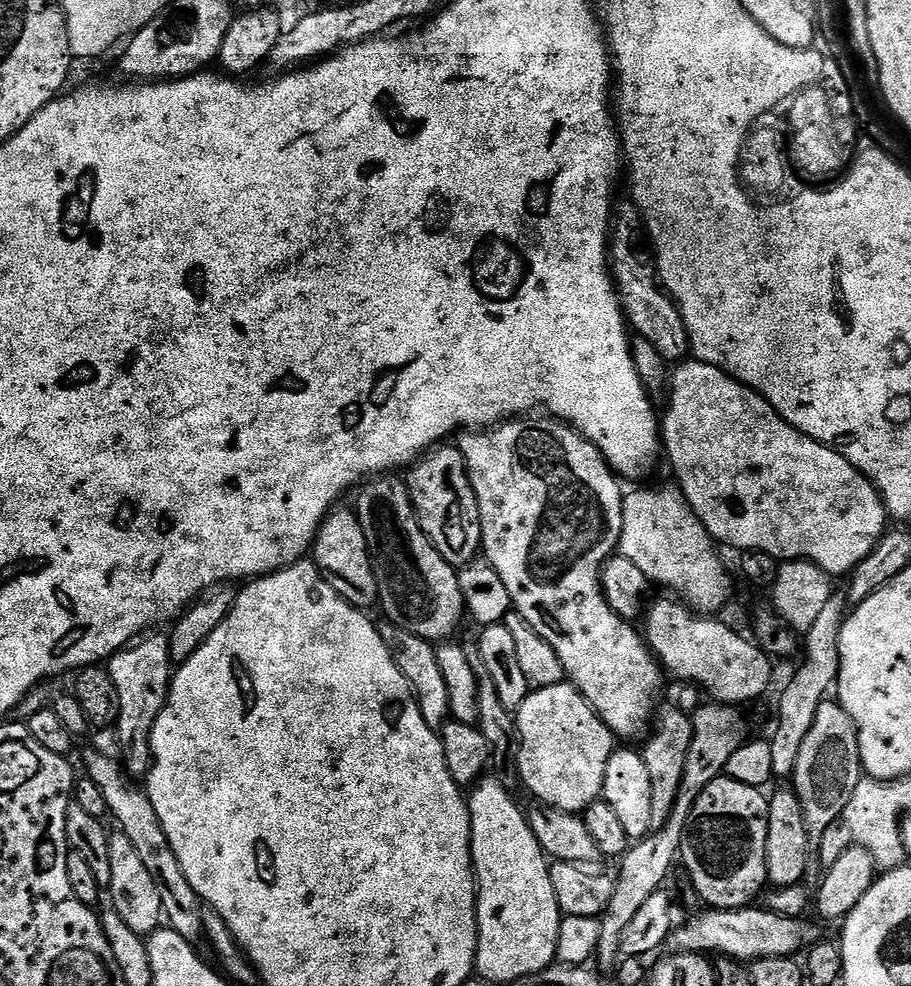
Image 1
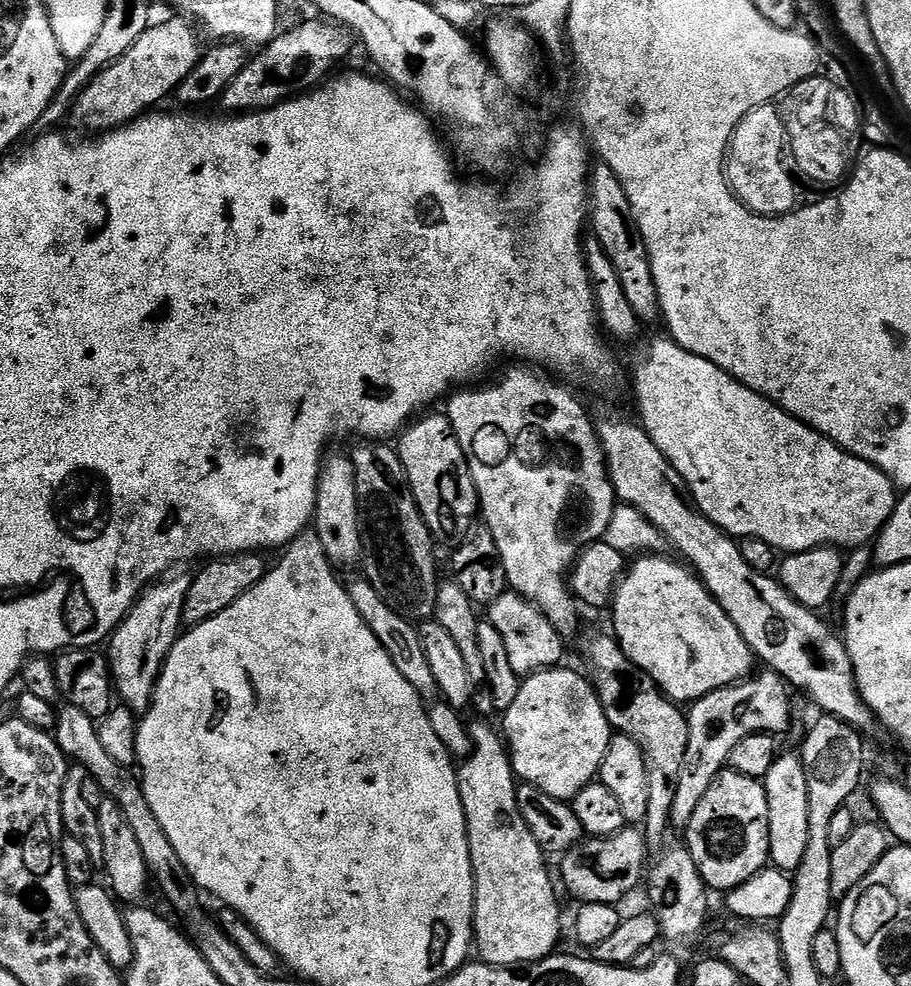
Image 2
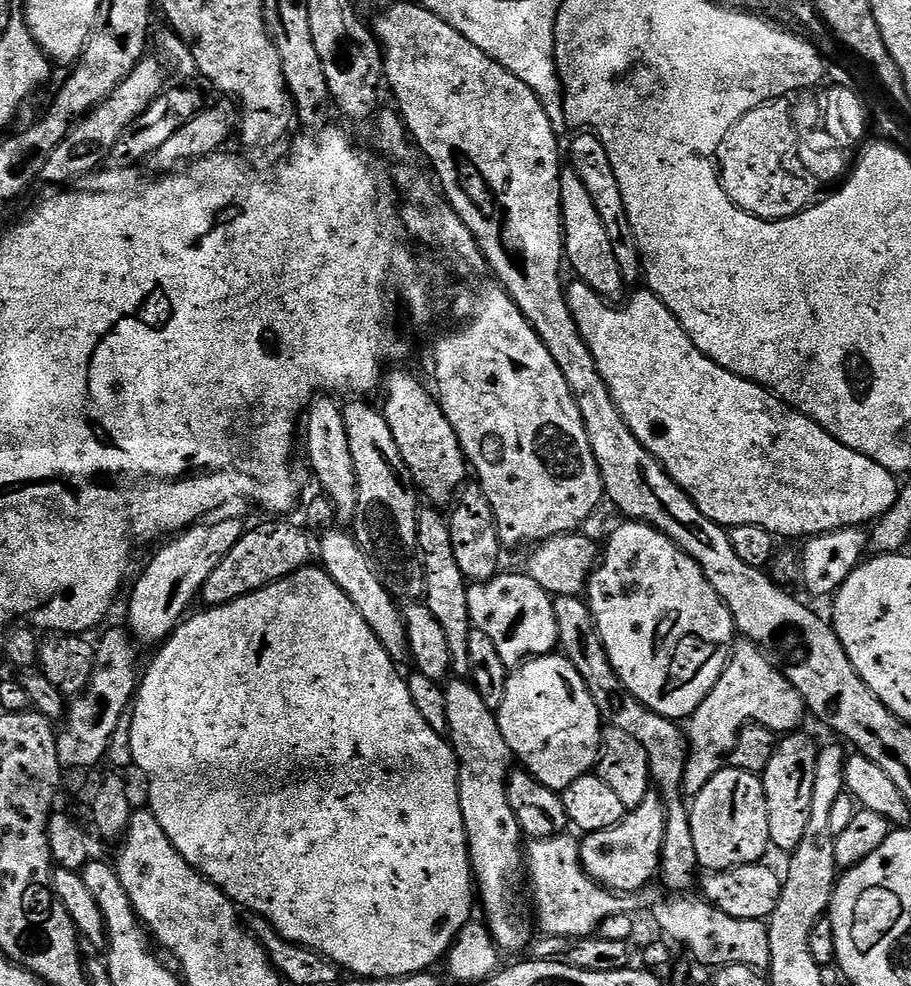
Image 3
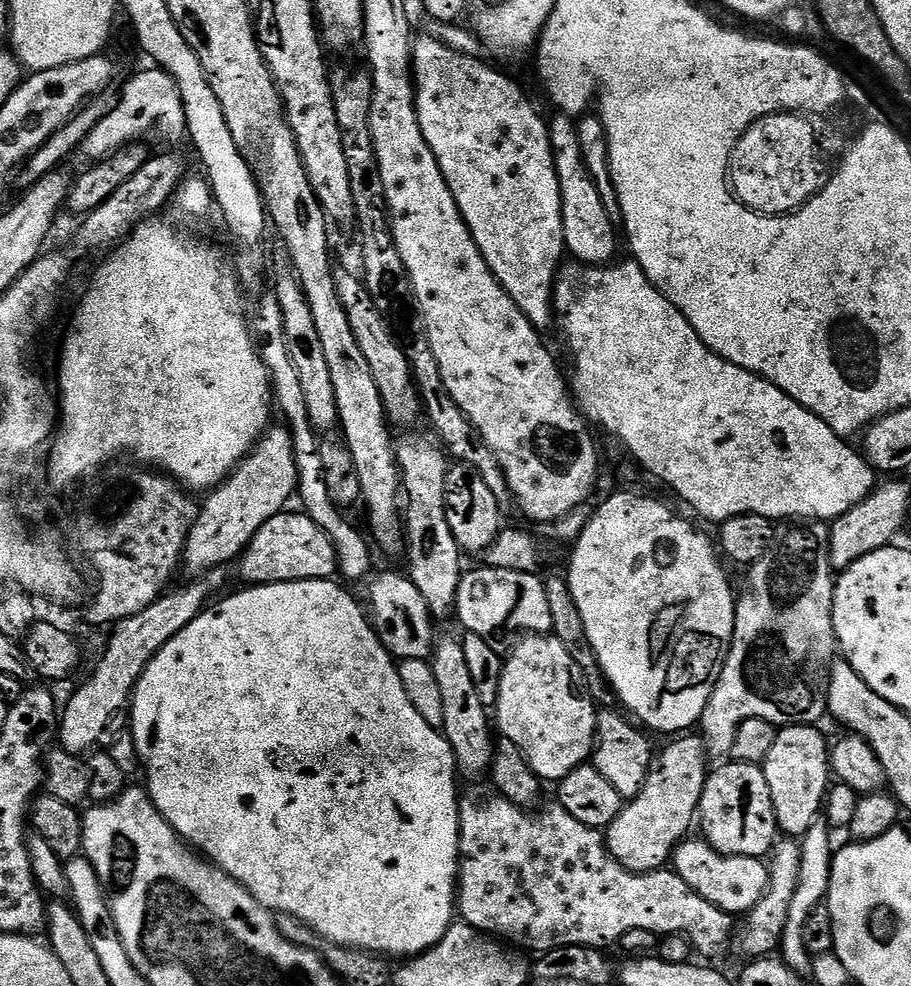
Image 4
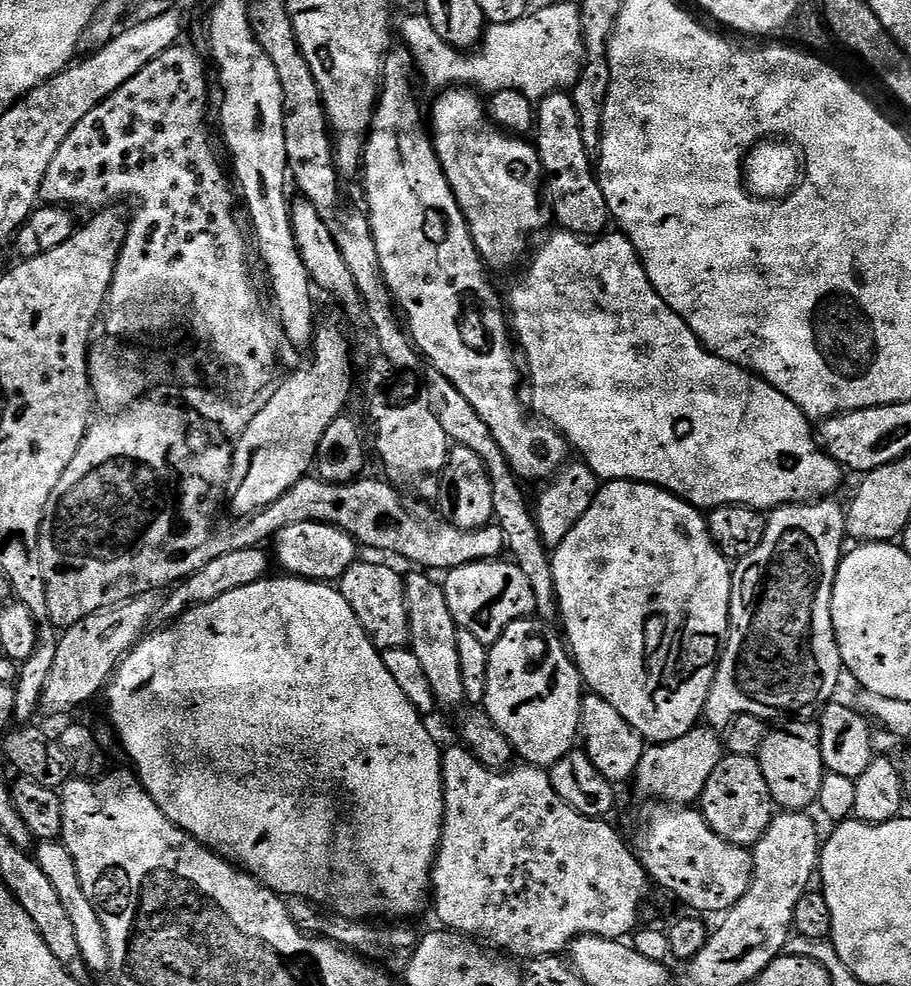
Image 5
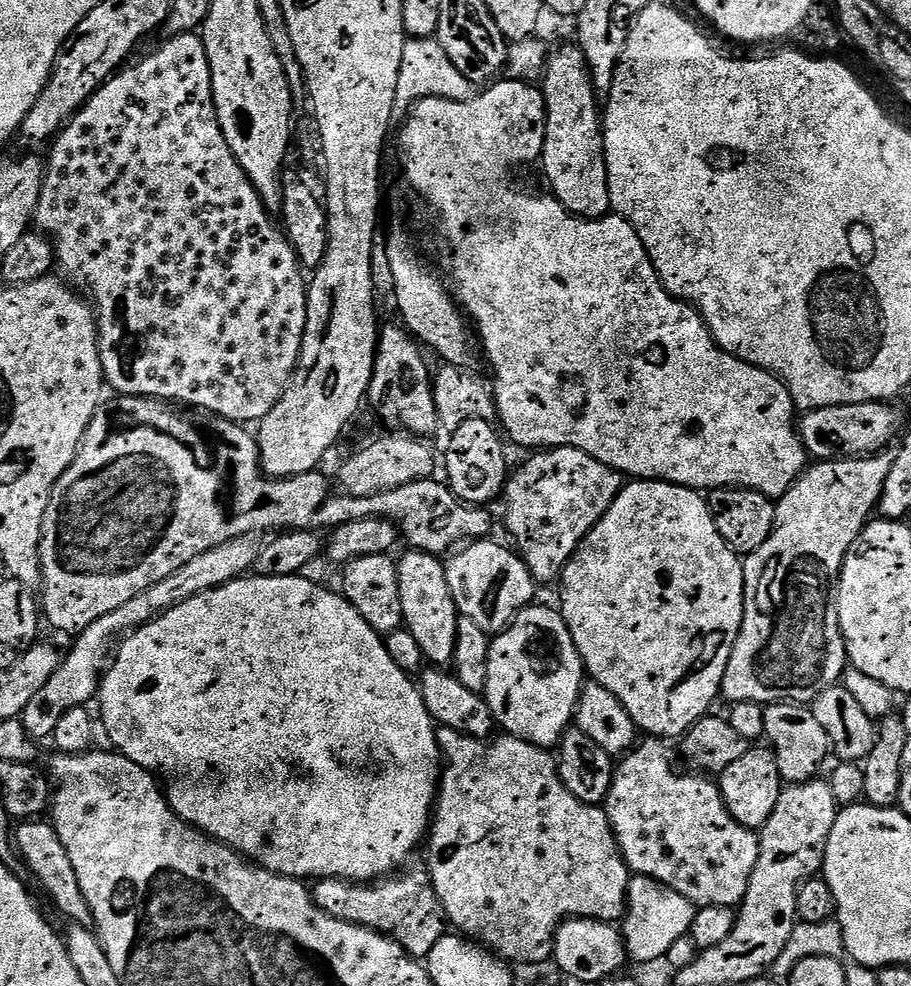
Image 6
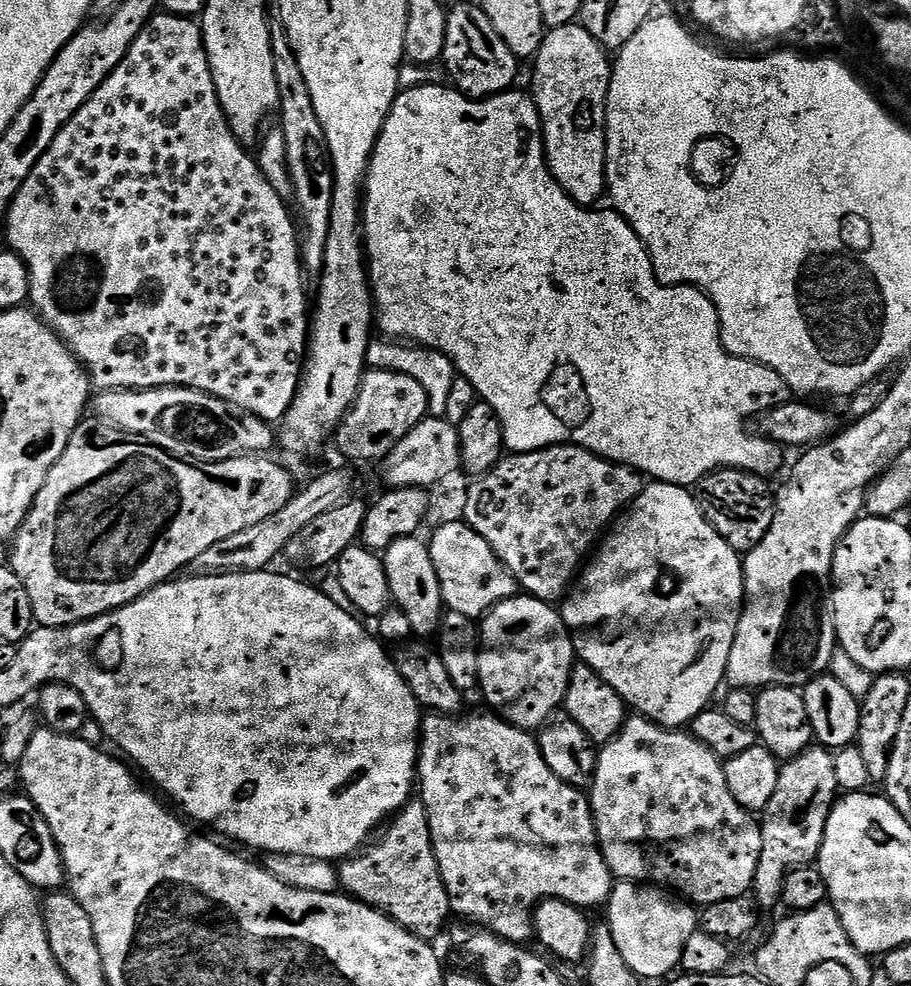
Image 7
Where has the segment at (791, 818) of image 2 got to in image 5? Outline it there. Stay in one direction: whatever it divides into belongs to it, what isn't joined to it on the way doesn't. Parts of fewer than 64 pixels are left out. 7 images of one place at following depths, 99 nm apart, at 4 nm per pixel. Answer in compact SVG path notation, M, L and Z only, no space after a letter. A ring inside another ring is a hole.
M792 718L776 726L781 728L773 727L758 757L762 774L766 774L766 782L770 786L772 803L780 810L804 812L820 799L826 775L823 750L820 749L820 730L815 723L807 724L806 721L804 718Z

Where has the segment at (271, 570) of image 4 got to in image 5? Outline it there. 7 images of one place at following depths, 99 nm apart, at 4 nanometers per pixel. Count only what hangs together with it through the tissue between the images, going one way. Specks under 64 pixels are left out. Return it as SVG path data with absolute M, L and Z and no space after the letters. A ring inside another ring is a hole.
M297 522L294 526L286 526L286 530L282 530L274 538L276 544L276 556L274 552L274 560L285 568L287 575L292 578L302 580L314 580L317 582L336 582L340 577L346 574L346 570L350 570L352 564L357 563L358 550L357 540L346 530L342 530L333 524L323 524L322 522Z

